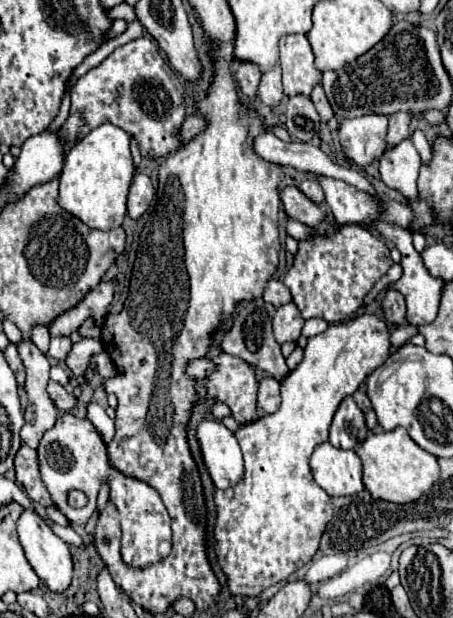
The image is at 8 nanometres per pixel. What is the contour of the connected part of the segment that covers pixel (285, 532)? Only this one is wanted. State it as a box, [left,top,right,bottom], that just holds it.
[215,313,389,597]

